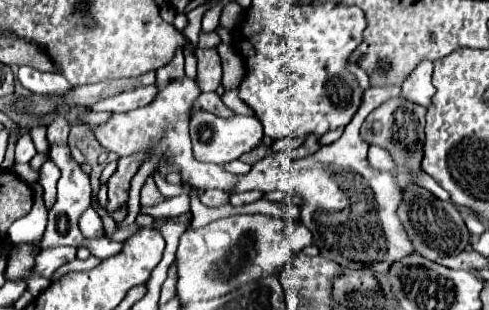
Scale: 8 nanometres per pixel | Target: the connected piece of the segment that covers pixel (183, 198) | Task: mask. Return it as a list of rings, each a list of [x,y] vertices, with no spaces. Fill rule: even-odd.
[[[181,194],[175,198],[167,198],[159,206],[151,206],[151,208],[141,206],[141,210],[151,214],[153,218],[157,218],[157,216],[181,216],[181,214],[189,212],[189,196]]]

